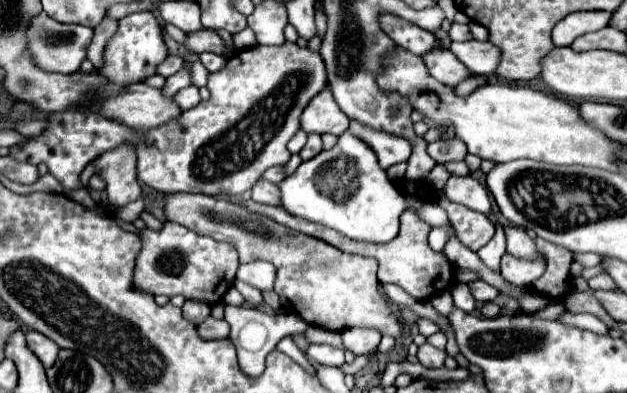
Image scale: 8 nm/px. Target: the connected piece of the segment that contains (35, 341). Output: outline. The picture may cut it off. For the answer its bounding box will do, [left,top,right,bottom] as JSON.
[26,331,60,369]

